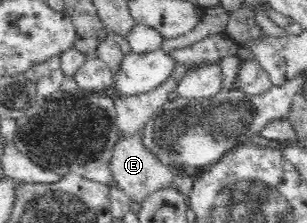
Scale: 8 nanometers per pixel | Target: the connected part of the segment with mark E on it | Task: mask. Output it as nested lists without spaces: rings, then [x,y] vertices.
[[[142,131],[119,136],[112,148],[110,169],[115,179],[114,183],[119,185],[131,201],[138,203],[144,201],[152,191],[173,185],[173,179],[177,174],[142,142]]]

